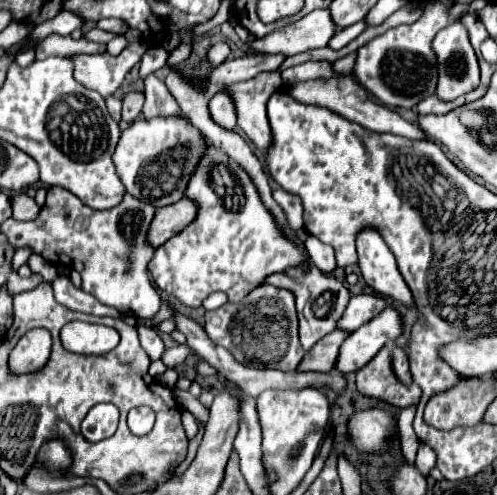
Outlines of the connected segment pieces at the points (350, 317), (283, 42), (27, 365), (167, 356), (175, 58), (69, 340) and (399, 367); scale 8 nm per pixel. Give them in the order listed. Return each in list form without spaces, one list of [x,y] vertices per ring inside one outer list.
[[[358,294],[352,296],[342,318],[338,320],[338,330],[350,330],[354,332],[356,328],[360,328],[362,324],[366,324],[368,320],[372,320],[374,316],[378,316],[382,310],[386,308],[386,300],[378,298],[378,296],[370,296],[370,294]]]
[[[312,10],[304,18],[268,32],[264,38],[254,42],[256,52],[276,54],[282,52],[286,56],[306,52],[312,48],[328,46],[328,40],[334,36],[336,26],[330,22],[328,10]]]
[[[44,328],[30,330],[10,354],[10,370],[14,374],[38,372],[50,357],[52,338]]]
[[[176,344],[172,348],[166,348],[164,354],[162,354],[162,362],[168,366],[168,368],[176,368],[178,364],[182,364],[186,358],[190,356],[198,356],[192,348],[188,348],[186,344]]]
[[[182,43],[168,57],[168,64],[173,67],[184,63],[192,53],[191,43]]]
[[[107,327],[104,331],[77,333],[71,329],[60,332],[61,342],[66,350],[84,355],[103,355],[113,350],[119,343],[120,336],[115,328]]]
[[[396,346],[392,350],[392,364],[394,364],[394,372],[396,372],[398,380],[402,384],[412,384],[412,376],[410,376],[410,368],[408,368],[408,356],[400,346]]]

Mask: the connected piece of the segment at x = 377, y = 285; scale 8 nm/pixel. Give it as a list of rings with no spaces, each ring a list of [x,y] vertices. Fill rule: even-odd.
[[[376,230],[358,234],[358,266],[370,288],[404,306],[414,306],[412,292],[398,272],[396,258]]]

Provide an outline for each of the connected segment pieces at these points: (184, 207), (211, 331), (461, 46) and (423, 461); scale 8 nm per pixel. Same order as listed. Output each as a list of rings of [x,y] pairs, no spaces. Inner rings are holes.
[[[184,198],[176,204],[156,208],[154,220],[148,228],[148,244],[152,248],[162,246],[168,238],[172,238],[180,230],[184,230],[194,220],[194,214],[196,214],[194,202],[184,200]]]
[[[270,284],[254,288],[242,302],[224,304],[218,310],[206,312],[204,330],[208,336],[230,350],[238,362],[254,368],[276,368],[282,372],[294,372],[304,356],[298,342],[298,318],[294,308],[294,294]]]
[[[452,22],[446,28],[442,28],[434,40],[432,40],[432,50],[438,58],[438,86],[436,86],[436,96],[444,102],[450,102],[466,92],[472,92],[480,84],[480,68],[478,68],[478,58],[476,54],[470,54],[470,40],[466,34],[466,28],[460,22]]]
[[[420,444],[416,454],[416,466],[424,476],[430,476],[430,470],[436,466],[436,452],[430,446]]]

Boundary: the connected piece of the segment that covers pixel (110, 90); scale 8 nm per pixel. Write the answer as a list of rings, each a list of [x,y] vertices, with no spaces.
[[[130,42],[118,56],[112,56],[108,52],[90,56],[78,54],[74,56],[74,78],[82,86],[96,90],[108,98],[120,88],[126,72],[130,72],[132,66],[142,60],[144,52],[146,44],[142,48],[142,42]]]

